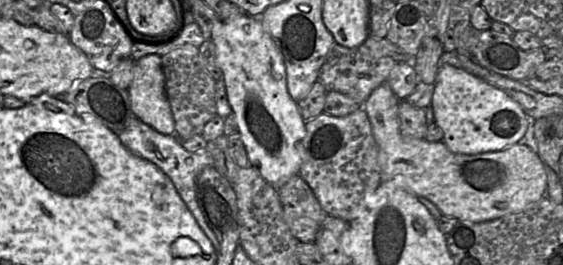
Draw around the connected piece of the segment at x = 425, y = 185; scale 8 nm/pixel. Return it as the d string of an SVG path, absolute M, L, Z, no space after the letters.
M385 82L377 87L363 104L378 146L379 165L384 180L394 182L417 197L430 200L443 215L455 217L459 221L494 220L520 212L529 204L546 197L545 165L538 154L524 143L513 144L501 151L465 155L452 153L443 141L429 142L426 139L405 138L400 132L399 101L400 99L394 94L388 82Z

